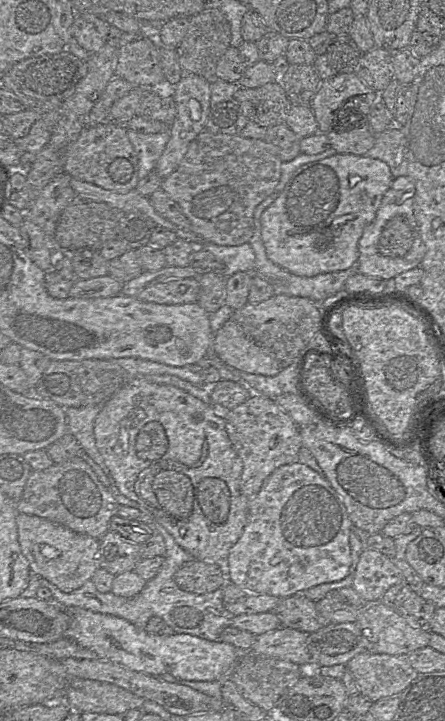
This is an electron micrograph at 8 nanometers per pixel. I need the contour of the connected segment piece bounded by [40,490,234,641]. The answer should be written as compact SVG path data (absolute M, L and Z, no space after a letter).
M120 490L113 496L120 506L136 508L148 515L152 520L154 533L158 533L163 537L166 550L163 556L164 562L158 574L147 581L139 594L130 598L120 597L112 592L101 593L91 580L71 593L61 591L45 578L40 578L41 586L48 588L53 594L54 602L64 609L80 607L101 614L113 615L123 618L137 628L144 630L150 618L160 617L168 626L173 628L176 634L190 634L210 641L220 641L219 636L222 630L231 625L231 620L234 617L223 605L223 588L207 594L194 594L181 590L175 582L174 575L184 563L194 560L194 558L176 543L172 535L156 520L156 517L149 509L125 497Z

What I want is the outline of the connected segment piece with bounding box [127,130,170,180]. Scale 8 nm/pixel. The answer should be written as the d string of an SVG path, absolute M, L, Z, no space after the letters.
M127 130L128 138L137 153L139 162L139 180L155 171L155 166L170 139L168 131L144 134Z

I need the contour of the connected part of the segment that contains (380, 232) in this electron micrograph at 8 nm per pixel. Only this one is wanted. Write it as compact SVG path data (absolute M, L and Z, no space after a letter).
M409 176L394 178L382 198L376 217L364 230L359 240L359 258L355 271L384 281L394 280L398 275L420 268L425 254L413 210L415 184Z

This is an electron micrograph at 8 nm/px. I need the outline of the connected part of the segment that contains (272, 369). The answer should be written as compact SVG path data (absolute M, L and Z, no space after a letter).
M229 319L215 333L212 350L225 364L242 372L263 376L276 376L281 370L274 357L257 345L234 321Z

